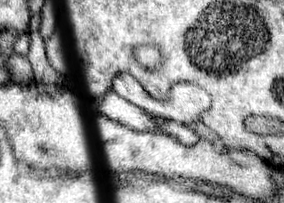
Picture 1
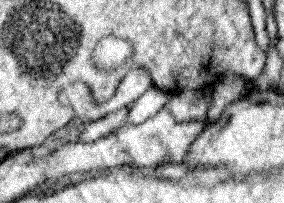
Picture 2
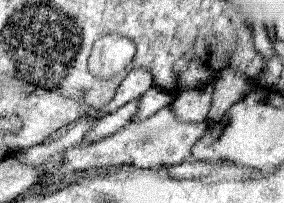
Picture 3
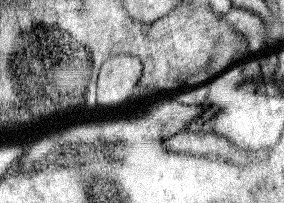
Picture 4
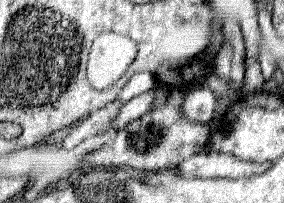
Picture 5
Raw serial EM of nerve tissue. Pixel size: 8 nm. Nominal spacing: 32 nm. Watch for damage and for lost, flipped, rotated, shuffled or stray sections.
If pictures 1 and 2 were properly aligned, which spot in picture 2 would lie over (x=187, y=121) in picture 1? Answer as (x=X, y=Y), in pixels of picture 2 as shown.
(x=85, y=119)

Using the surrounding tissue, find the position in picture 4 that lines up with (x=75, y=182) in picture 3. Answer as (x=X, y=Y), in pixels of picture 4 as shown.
(x=67, y=161)

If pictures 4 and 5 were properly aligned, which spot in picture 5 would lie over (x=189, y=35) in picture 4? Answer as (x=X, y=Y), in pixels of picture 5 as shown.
(x=183, y=18)

